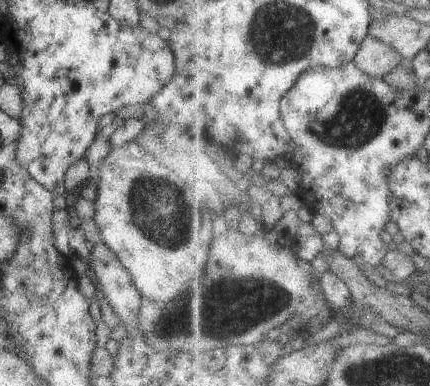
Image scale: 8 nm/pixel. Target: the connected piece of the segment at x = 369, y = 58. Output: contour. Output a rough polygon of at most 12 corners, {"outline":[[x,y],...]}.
{"outline":[[369,35],[355,61],[386,77],[405,64],[397,48]]}

